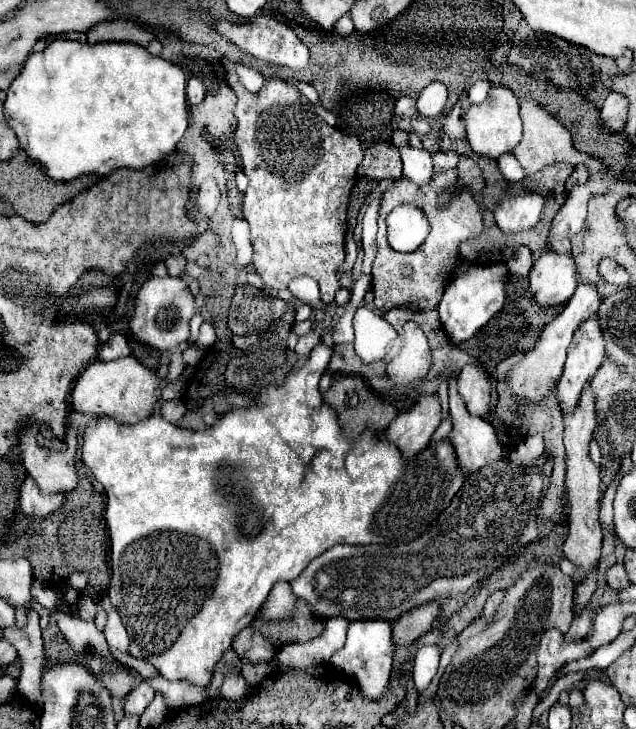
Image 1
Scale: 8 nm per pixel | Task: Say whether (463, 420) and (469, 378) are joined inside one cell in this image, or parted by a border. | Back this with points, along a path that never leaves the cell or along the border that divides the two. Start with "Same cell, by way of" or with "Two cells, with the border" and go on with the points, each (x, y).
Two cells, with the border (458, 372), (458, 392), (460, 393), (460, 396), (464, 399), (464, 402), (468, 407), (468, 412), (471, 412), (472, 416), (484, 417)

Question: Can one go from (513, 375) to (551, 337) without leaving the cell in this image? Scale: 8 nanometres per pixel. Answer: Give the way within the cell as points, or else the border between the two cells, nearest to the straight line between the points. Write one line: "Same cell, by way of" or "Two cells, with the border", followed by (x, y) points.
Same cell, by way of (538, 363)

